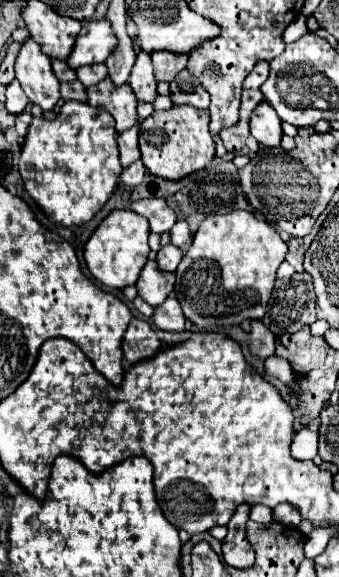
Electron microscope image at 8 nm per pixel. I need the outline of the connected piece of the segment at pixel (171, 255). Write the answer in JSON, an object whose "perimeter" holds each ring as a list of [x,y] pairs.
{"perimeter":[[[161,234],[161,248],[157,252],[157,264],[161,270],[175,272],[177,264],[183,258],[183,252],[179,248],[175,248],[169,238],[171,238],[171,234]]]}

